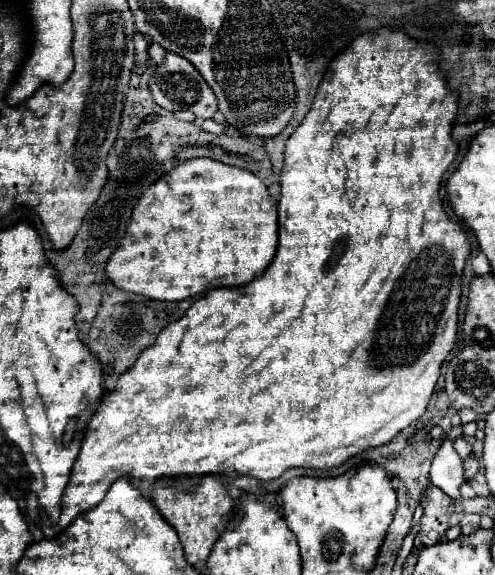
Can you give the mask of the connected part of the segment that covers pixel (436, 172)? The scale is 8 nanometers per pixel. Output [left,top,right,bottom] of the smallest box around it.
[43,29,469,537]

